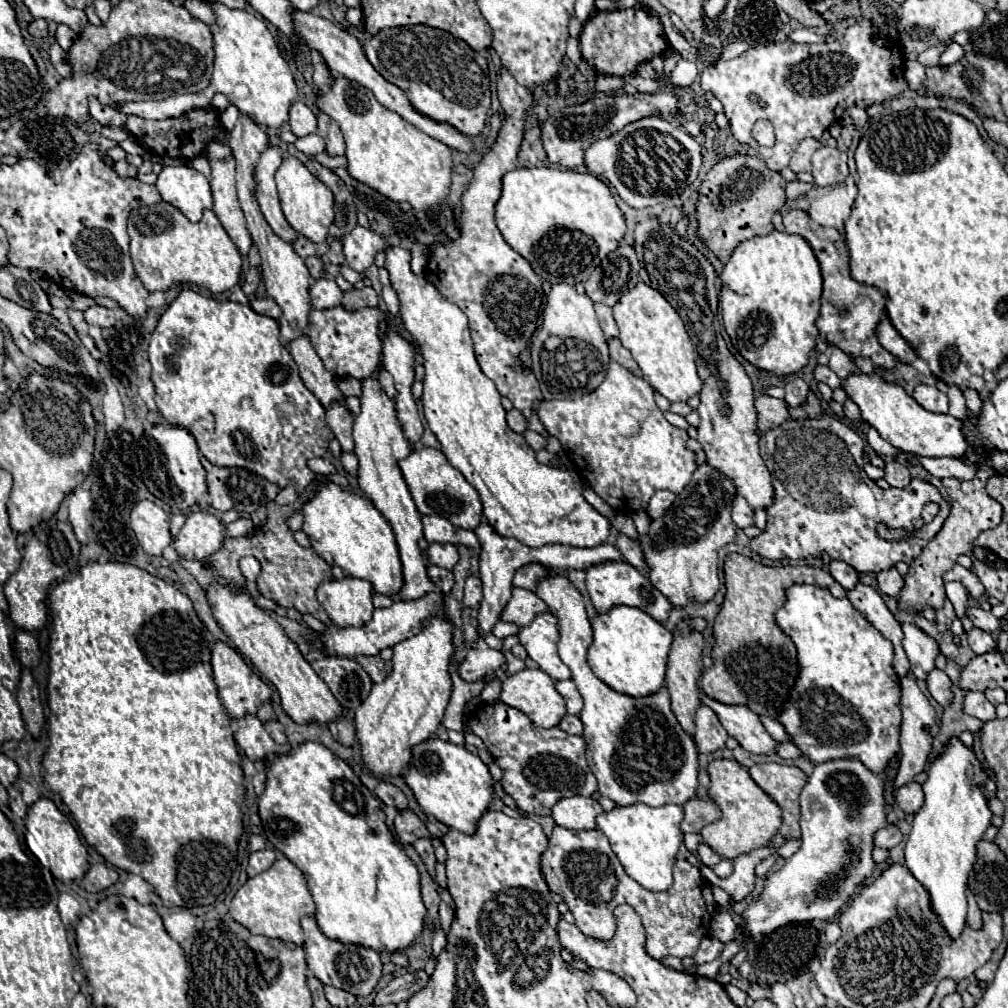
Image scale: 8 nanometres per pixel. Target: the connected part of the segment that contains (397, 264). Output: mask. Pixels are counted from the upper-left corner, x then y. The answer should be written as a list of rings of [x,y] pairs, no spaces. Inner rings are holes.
[[[404,247],[386,249],[386,269],[390,273],[392,287],[400,295],[400,317],[404,327],[410,331],[414,343],[424,357],[424,417],[428,427],[442,443],[442,453],[448,457],[450,465],[458,469],[464,479],[478,491],[484,505],[486,523],[502,537],[514,537],[528,547],[542,545],[570,545],[570,547],[598,547],[606,543],[610,535],[610,521],[600,515],[582,497],[582,479],[578,473],[568,469],[556,469],[536,461],[536,453],[524,441],[522,435],[514,433],[506,425],[506,411],[500,405],[500,393],[488,377],[484,377],[476,357],[468,331],[466,315],[450,301],[446,301],[438,289],[428,283],[422,275],[414,275],[410,269],[410,253]]]

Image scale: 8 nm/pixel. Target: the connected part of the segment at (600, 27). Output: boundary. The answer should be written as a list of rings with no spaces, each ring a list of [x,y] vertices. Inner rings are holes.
[[[638,3],[626,11],[598,11],[594,13],[580,35],[582,57],[588,59],[600,75],[630,75],[636,71],[638,63],[650,61],[650,57],[664,55],[668,41],[664,37],[664,27],[656,13],[648,11],[644,3]]]

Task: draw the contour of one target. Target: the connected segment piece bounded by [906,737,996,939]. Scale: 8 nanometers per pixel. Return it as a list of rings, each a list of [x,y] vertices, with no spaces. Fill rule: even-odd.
[[[954,737],[944,755],[930,765],[928,781],[922,787],[926,801],[916,813],[906,841],[906,867],[928,891],[940,927],[950,939],[956,939],[966,927],[968,873],[976,861],[976,843],[990,827],[992,811],[988,799],[996,795],[996,783],[992,773],[982,771],[974,753]]]

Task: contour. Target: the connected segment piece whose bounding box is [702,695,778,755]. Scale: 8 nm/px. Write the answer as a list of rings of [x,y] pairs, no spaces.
[[[702,695],[702,703],[706,703],[726,727],[728,735],[732,735],[746,751],[772,755],[778,747],[778,741],[768,735],[760,717],[742,705],[724,705],[706,695]]]

